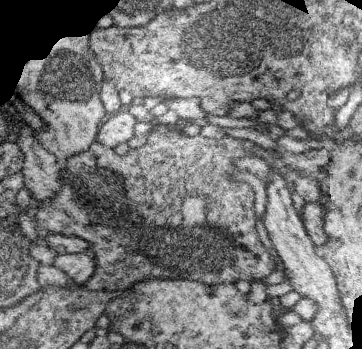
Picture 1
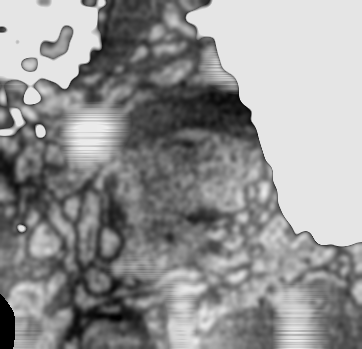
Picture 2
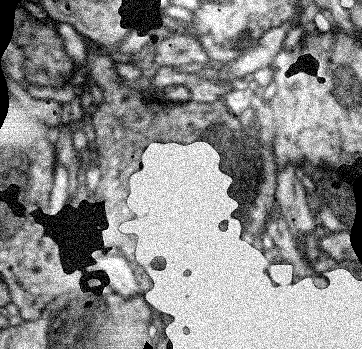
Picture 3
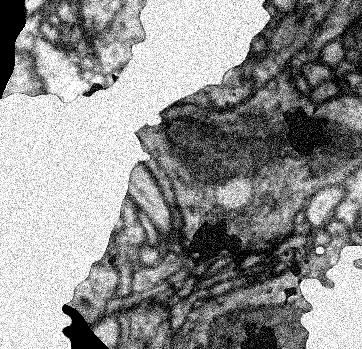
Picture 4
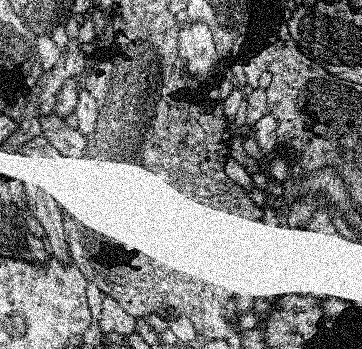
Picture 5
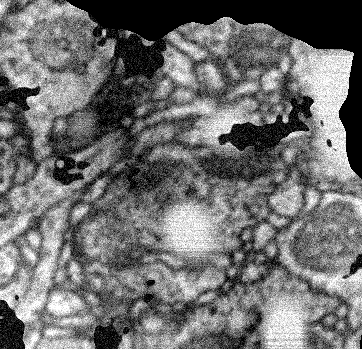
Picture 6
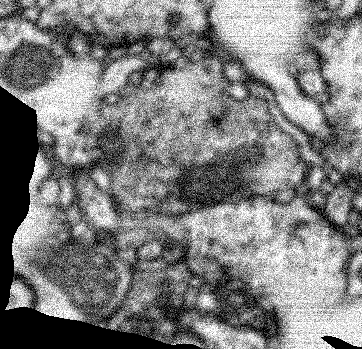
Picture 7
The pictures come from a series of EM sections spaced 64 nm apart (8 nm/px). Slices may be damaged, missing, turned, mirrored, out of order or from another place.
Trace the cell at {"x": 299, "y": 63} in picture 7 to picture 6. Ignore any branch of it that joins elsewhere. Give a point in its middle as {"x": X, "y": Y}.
{"x": 64, "y": 303}

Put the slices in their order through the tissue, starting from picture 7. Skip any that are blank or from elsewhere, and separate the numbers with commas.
7, 1, 4, 3, 5, 2, 6

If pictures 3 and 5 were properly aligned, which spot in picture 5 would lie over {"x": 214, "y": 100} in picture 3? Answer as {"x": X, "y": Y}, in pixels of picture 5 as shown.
{"x": 131, "y": 316}

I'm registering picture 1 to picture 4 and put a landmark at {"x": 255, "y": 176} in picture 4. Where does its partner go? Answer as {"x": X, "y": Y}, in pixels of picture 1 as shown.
{"x": 173, "y": 215}

